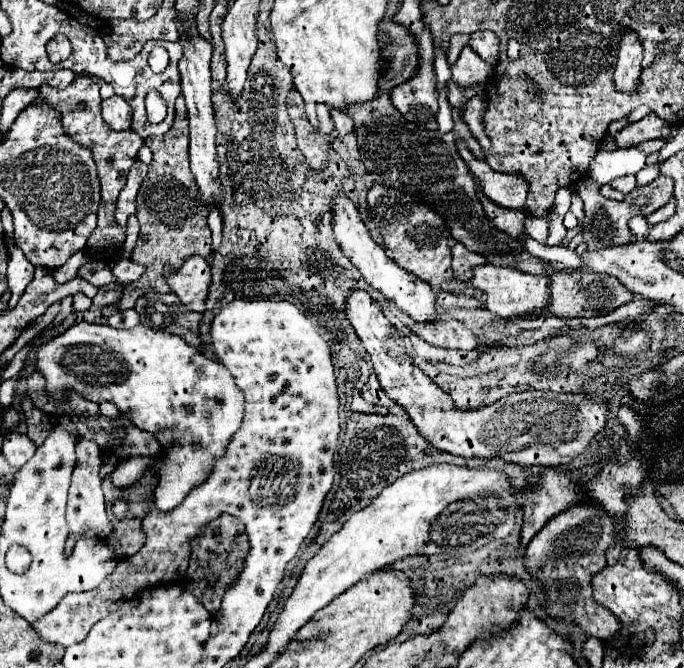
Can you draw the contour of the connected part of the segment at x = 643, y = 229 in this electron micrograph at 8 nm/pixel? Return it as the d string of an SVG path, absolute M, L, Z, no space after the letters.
M635 216L633 220L629 220L629 228L631 228L633 236L637 236L637 238L647 236L647 232L649 232L649 226L647 226L647 222L645 222L643 216Z

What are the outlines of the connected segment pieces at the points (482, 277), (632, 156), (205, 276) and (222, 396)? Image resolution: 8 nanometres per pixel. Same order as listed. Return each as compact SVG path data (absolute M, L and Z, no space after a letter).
M477 266L471 278L471 286L479 288L487 294L487 310L499 318L509 318L513 312L525 312L535 308L545 308L551 302L549 296L549 278L533 276L511 268L497 268L497 266Z
M619 148L613 152L597 152L597 158L591 162L589 174L601 184L609 184L613 178L624 175L636 175L645 164L645 154L637 154L637 148Z
M189 258L177 272L165 270L165 274L171 290L181 298L187 310L205 312L205 300L211 288L211 268L205 258Z
M77 322L77 324L71 326L65 334L61 334L61 336L49 340L47 344L39 346L39 350L37 350L37 370L45 376L45 380L47 380L47 390L51 392L53 398L59 398L59 400L63 398L63 392L61 392L63 386L69 386L69 384L87 384L87 386L95 386L95 388L85 388L85 390L75 390L75 392L81 394L81 396L87 398L87 400L103 402L103 396L105 396L105 392L109 390L109 402L119 402L119 404L117 404L119 410L135 410L135 420L139 420L139 428L145 430L145 432L149 432L149 434L153 434L153 436L157 438L157 442L161 444L161 448L168 448L165 452L161 452L161 454L165 454L165 458L161 458L161 460L157 462L157 470L155 470L160 481L158 484L158 491L155 491L155 503L163 512L171 511L180 505L192 488L203 484L203 482L209 478L211 470L215 468L215 462L217 462L219 458L225 456L227 446L229 446L229 440L231 440L233 434L241 428L241 422L243 422L243 416L245 416L245 394L243 394L243 390L239 390L239 386L235 384L235 378L231 376L231 372L229 372L221 362L209 360L209 358L203 356L197 348L191 348L185 340L181 340L179 336L167 334L167 332L163 332L163 330L151 330L151 328L145 326L145 324L139 324L139 326L131 328L131 330L115 330L115 328L107 326L107 324Z

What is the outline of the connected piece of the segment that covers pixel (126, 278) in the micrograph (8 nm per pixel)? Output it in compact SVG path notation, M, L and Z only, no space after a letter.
M125 258L119 260L111 270L113 270L115 278L117 278L119 282L123 282L123 284L135 282L135 280L139 280L139 278L145 274L145 266L143 266L143 264L133 262L133 260L125 260Z

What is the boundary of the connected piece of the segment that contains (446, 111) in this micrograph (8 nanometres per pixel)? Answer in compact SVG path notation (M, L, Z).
M441 102L439 106L439 114L437 114L437 124L439 124L439 132L451 132L453 130L453 118L451 118L451 106L447 102Z

